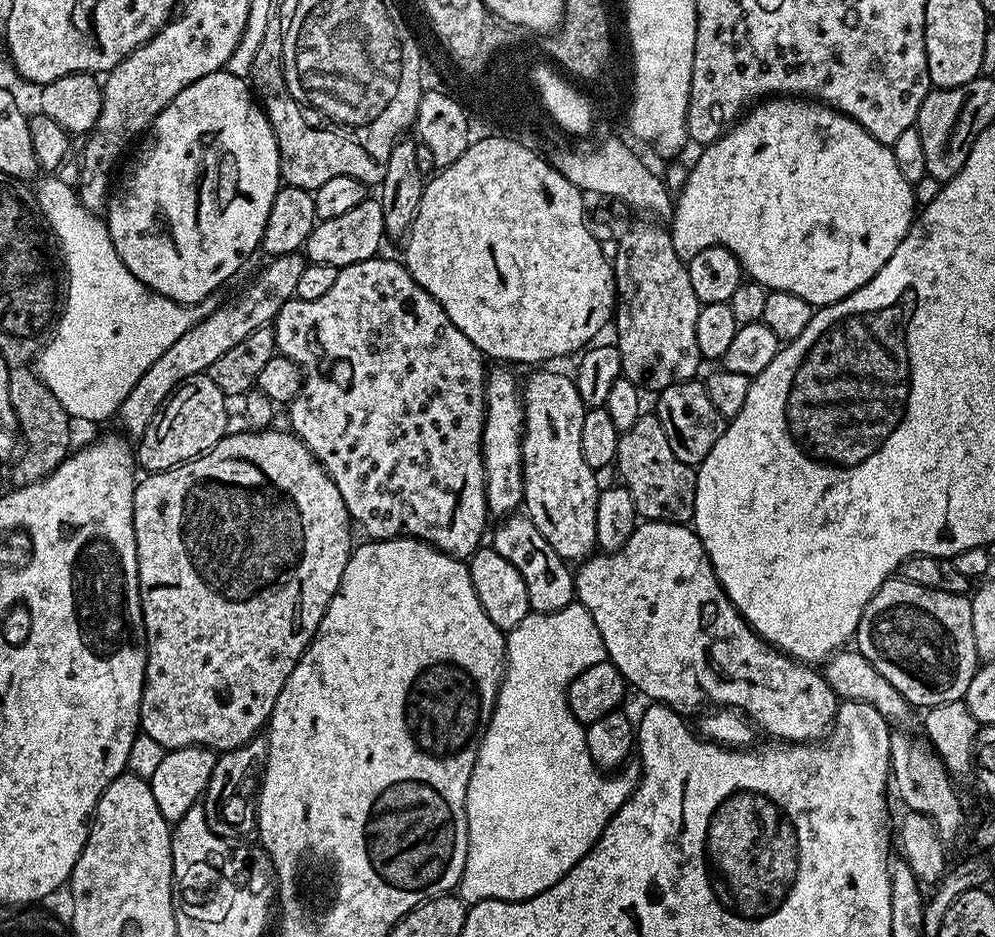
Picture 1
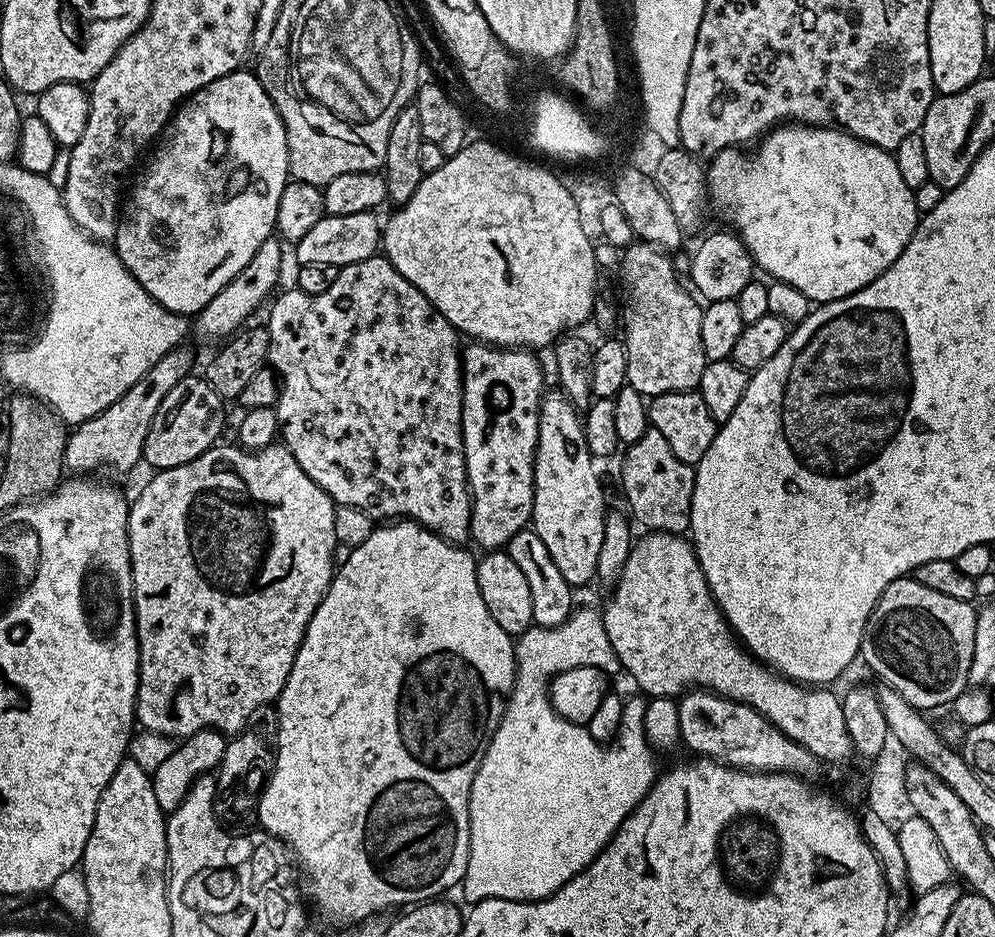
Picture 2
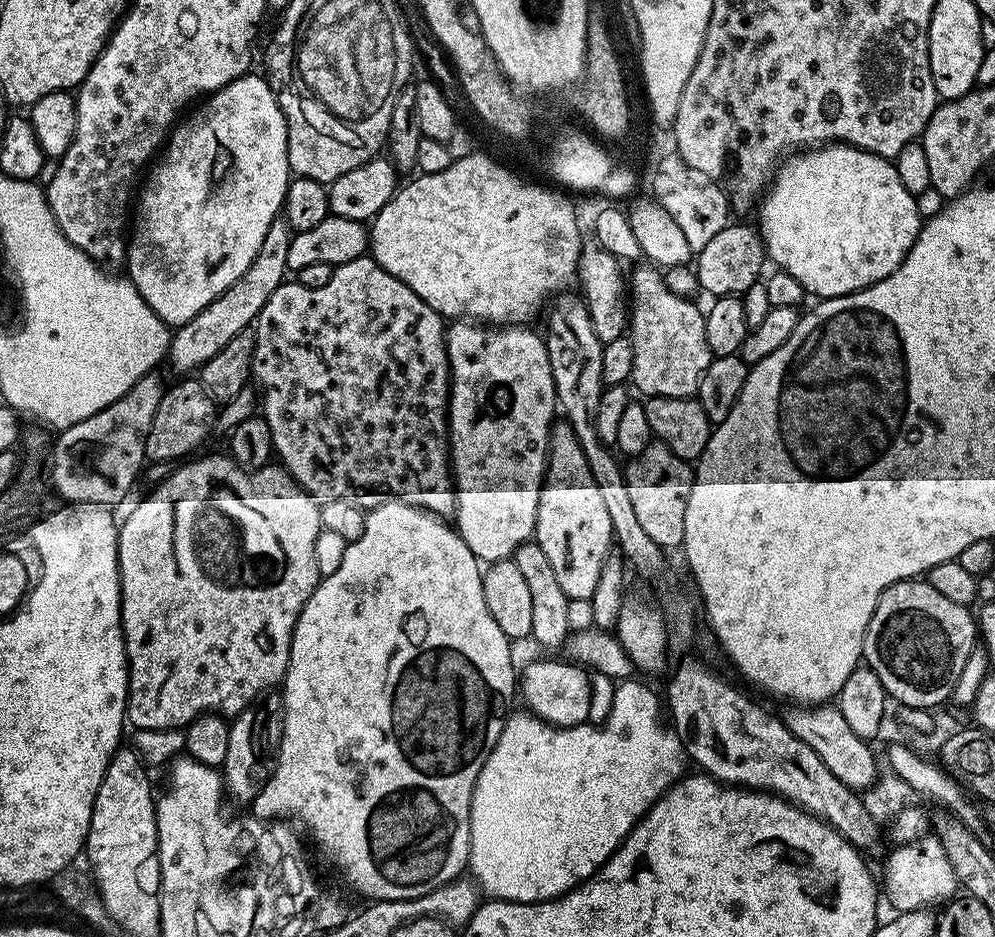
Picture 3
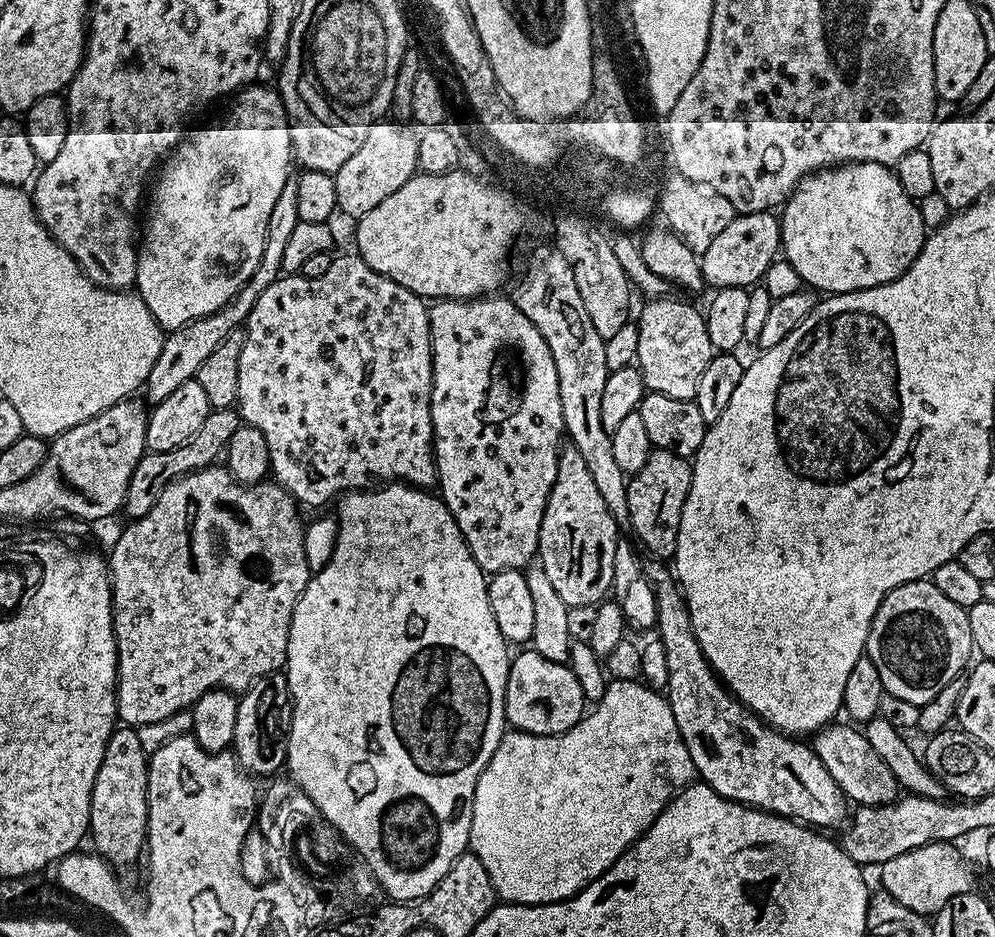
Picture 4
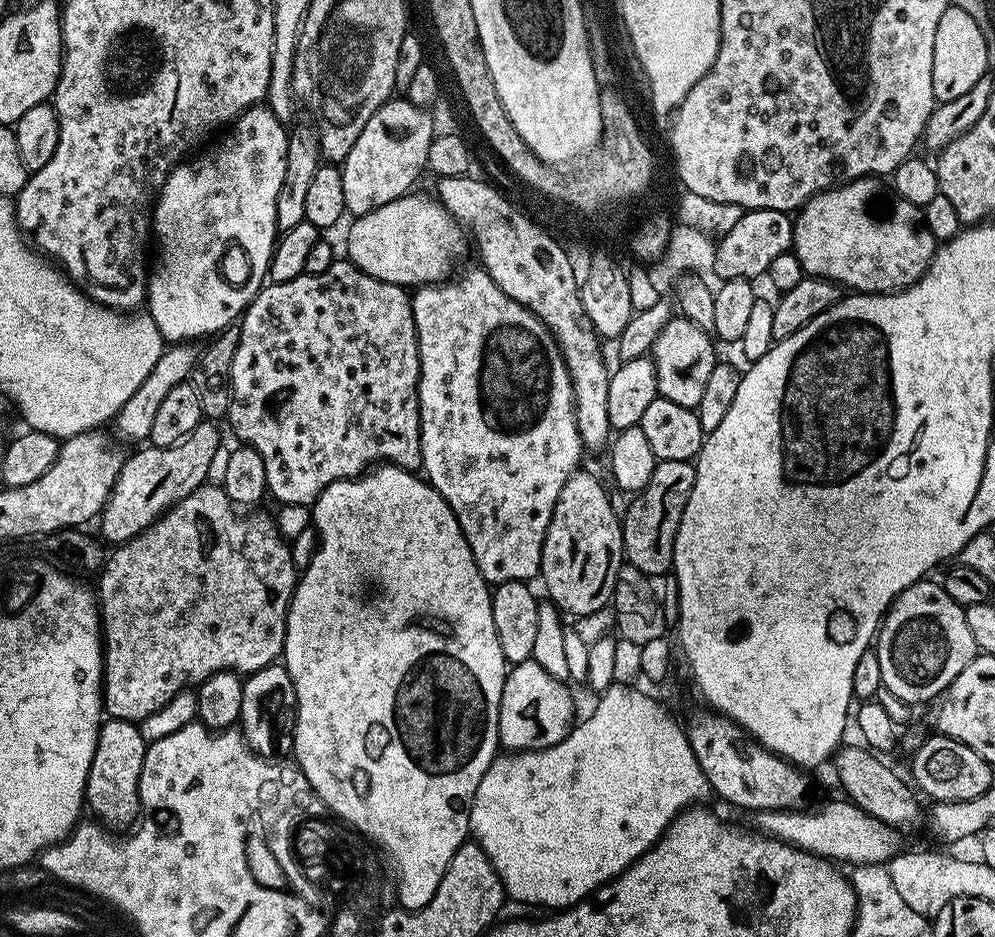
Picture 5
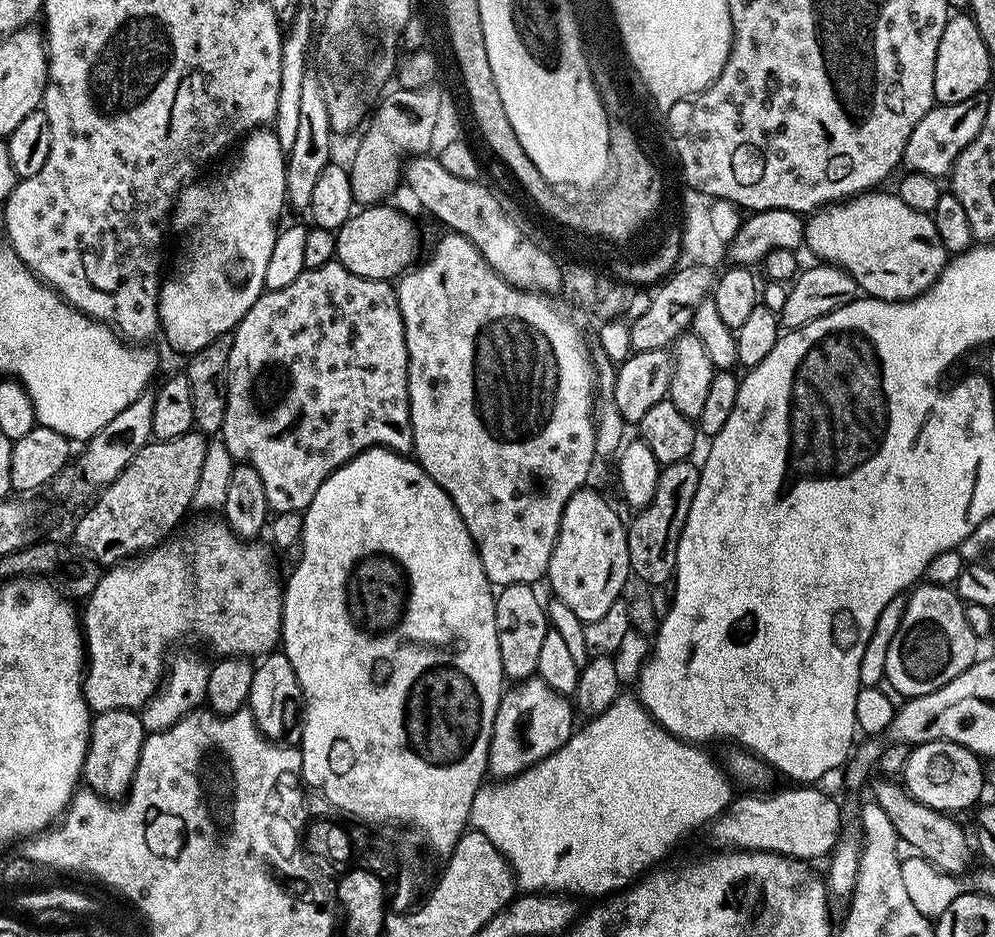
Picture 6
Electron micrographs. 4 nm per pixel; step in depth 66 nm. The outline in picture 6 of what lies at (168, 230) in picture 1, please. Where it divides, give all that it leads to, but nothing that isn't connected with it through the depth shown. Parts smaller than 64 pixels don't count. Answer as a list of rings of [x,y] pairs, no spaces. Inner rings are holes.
[[[272,130],[249,132],[239,148],[240,153],[237,154],[236,161],[225,172],[220,172],[217,176],[210,177],[209,180],[201,179],[199,182],[185,184],[180,189],[172,206],[171,227],[174,226],[178,231],[185,232],[188,235],[188,261],[169,280],[167,277],[160,285],[160,332],[162,333],[162,340],[164,336],[165,342],[176,352],[191,354],[202,350],[202,346],[210,346],[210,342],[214,342],[220,336],[229,335],[239,324],[240,319],[248,313],[250,306],[254,306],[254,302],[258,302],[258,298],[266,290],[264,279],[266,278],[266,266],[269,265],[270,254],[273,253],[274,242],[278,233],[276,223],[279,222],[280,215],[286,212],[286,170],[288,169],[286,150],[278,142],[275,131]]]

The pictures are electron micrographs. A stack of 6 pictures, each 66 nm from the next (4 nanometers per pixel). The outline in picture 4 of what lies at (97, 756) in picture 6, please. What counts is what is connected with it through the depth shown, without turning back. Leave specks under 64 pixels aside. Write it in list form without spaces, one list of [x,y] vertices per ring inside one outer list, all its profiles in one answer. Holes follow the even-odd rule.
[[[117,727],[106,746],[102,766],[98,766],[98,778],[94,778],[94,790],[90,798],[90,844],[108,861],[113,869],[132,864],[141,859],[148,839],[148,761],[149,753],[142,750],[136,729]]]

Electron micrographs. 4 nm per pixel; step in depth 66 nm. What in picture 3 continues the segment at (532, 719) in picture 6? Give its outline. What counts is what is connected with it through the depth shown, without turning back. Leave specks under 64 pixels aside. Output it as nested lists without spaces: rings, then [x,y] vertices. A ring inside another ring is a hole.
[[[532,660],[518,676],[518,696],[524,699],[523,707],[555,728],[573,728],[589,723],[591,675],[581,665],[567,663],[563,664],[560,660]]]

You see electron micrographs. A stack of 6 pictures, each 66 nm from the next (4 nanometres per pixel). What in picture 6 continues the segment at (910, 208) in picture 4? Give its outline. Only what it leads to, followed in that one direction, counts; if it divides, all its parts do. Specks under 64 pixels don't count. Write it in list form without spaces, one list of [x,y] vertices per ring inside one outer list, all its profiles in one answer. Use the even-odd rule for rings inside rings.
[[[869,190],[843,202],[827,205],[809,215],[804,225],[804,244],[816,255],[815,259],[829,264],[839,264],[852,275],[857,289],[873,300],[912,300],[942,274],[948,265],[950,253],[944,249],[938,226],[931,215],[910,210],[902,198],[891,191]]]

